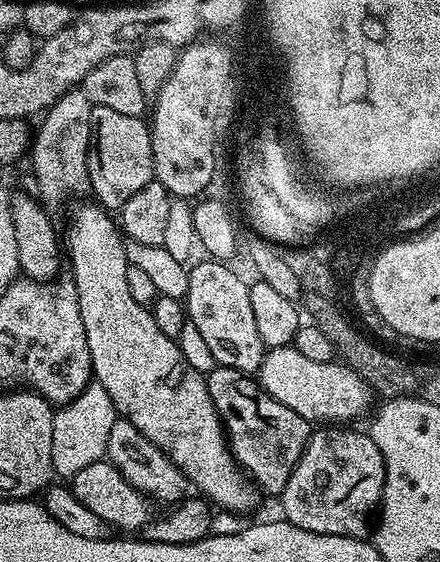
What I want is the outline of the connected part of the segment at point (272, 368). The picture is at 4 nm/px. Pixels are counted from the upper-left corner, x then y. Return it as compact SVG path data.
M292 345L266 351L257 380L265 392L310 424L347 424L370 411L371 390L356 373L339 362L309 361Z

